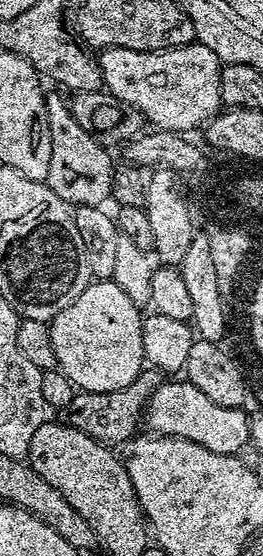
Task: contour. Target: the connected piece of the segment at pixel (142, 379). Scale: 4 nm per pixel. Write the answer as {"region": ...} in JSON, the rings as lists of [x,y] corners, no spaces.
{"region":[[[146,369],[135,383],[119,391],[105,391],[104,393],[78,391],[68,411],[70,416],[65,416],[64,421],[72,429],[80,429],[80,433],[88,433],[92,441],[100,441],[105,447],[111,449],[118,449],[118,446],[121,448],[139,434],[138,423],[140,427],[152,393],[156,393],[156,389],[162,382],[164,382],[163,372]]]}

